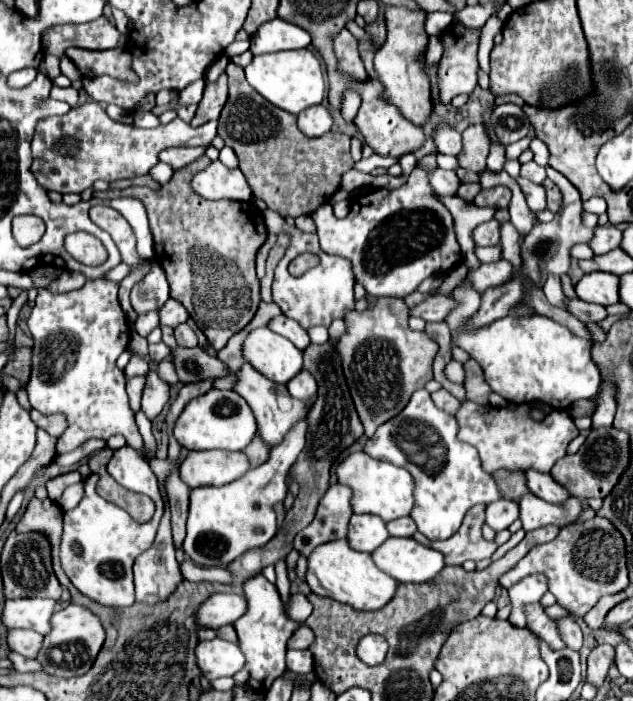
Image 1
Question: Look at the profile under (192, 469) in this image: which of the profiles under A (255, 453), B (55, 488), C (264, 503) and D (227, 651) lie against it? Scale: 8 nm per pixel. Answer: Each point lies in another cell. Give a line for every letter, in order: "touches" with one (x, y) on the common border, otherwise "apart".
A: touches (247, 457)
B: apart
C: touches (222, 485)
D: apart

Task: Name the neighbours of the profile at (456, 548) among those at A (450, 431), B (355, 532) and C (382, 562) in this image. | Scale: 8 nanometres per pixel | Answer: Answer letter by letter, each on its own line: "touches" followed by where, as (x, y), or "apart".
A: touches (455, 532)
B: apart
C: touches (431, 548)

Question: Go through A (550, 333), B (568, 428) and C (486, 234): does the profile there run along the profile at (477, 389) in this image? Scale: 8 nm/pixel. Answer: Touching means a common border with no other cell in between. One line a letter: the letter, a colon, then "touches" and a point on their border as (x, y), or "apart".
A: touches (483, 373)
B: touches (477, 402)
C: apart

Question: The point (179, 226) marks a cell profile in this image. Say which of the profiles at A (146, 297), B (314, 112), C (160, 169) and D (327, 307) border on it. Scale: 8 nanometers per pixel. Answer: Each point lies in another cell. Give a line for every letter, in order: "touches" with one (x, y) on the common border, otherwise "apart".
A: touches (165, 275)
B: apart
C: touches (168, 179)
D: touches (264, 223)

